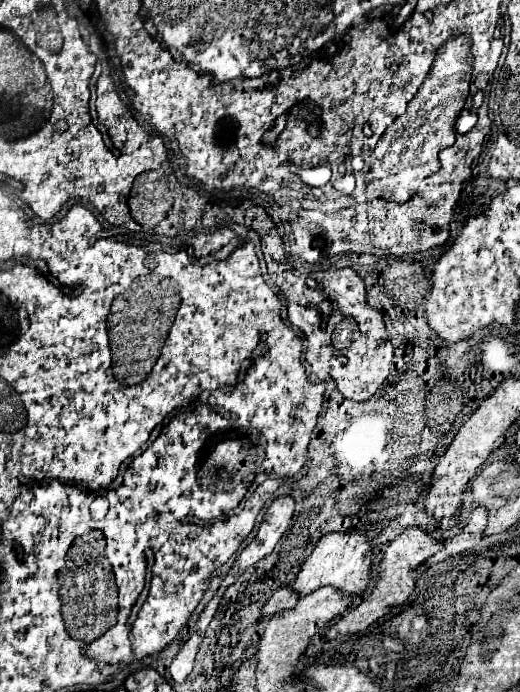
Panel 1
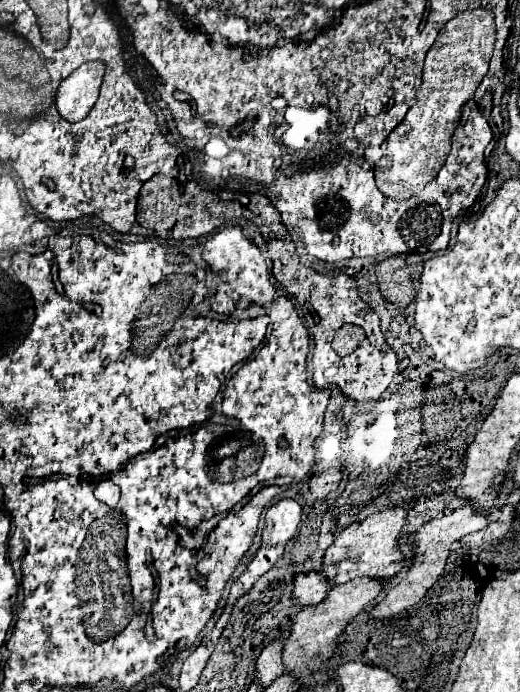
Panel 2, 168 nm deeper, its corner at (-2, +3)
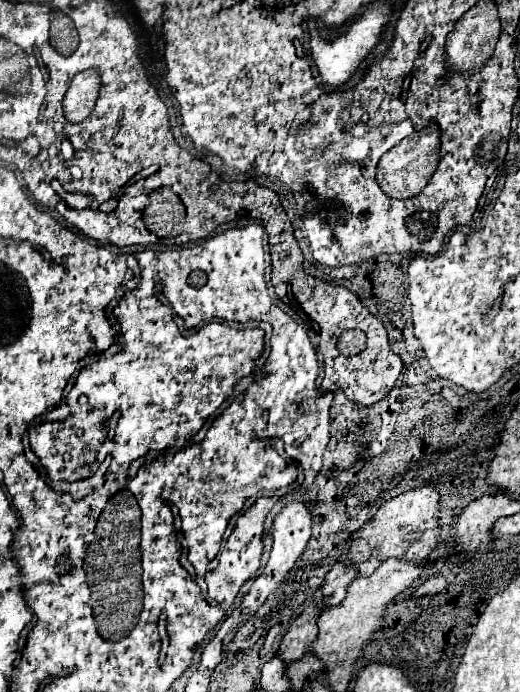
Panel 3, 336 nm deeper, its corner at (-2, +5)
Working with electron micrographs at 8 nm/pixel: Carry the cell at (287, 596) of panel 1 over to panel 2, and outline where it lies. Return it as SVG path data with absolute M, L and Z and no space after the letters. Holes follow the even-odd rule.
M308 572L308 574L298 574L294 578L294 590L292 590L292 600L300 606L316 606L324 596L328 594L332 586L320 576L320 572Z

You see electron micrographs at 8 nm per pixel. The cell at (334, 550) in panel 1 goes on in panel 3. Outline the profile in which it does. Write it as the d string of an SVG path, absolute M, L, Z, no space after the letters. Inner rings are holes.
M420 486L408 490L380 506L376 516L358 532L352 534L352 540L348 542L348 552L340 560L352 560L360 576L372 574L388 558L422 560L430 554L432 548L440 544L442 526L438 524L438 518L440 518L440 492L436 488Z

